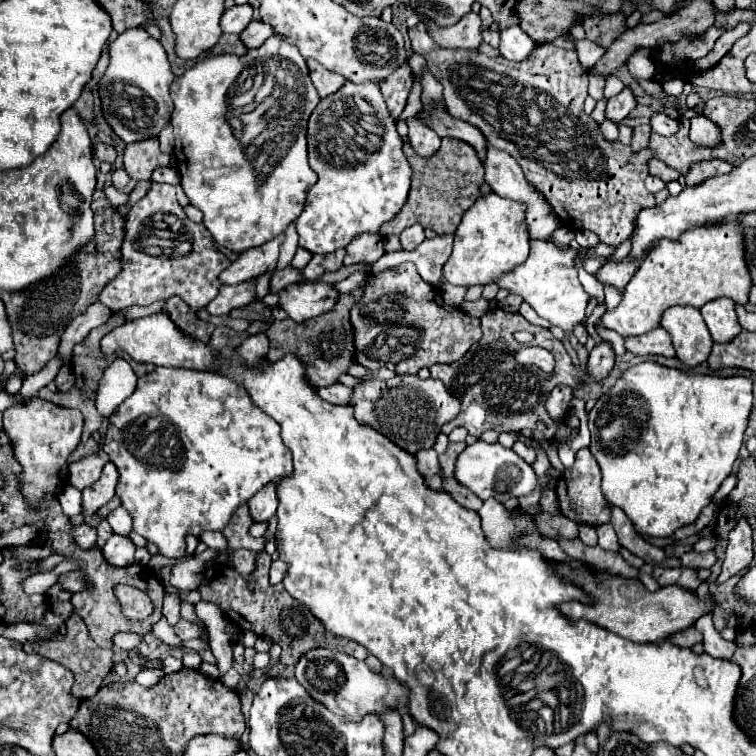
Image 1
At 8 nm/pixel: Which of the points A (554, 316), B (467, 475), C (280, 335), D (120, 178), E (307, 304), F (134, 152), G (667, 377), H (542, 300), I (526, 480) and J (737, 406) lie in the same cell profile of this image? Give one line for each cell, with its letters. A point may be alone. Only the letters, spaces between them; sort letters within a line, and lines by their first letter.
A H
B I
C
D
E
F
G J

